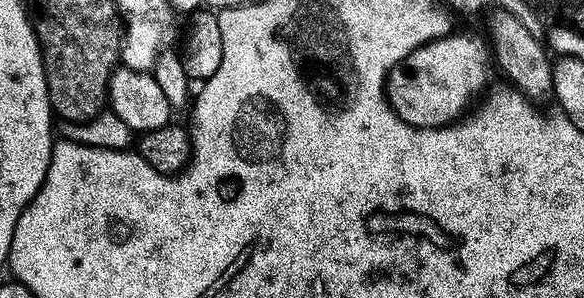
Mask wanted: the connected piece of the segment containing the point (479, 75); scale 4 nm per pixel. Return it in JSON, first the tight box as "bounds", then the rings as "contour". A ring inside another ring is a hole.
{"bounds":[389,34,491,133],"contour":[[[450,34],[419,48],[389,74],[389,106],[403,122],[421,128],[422,132],[432,133],[439,127],[458,122],[474,106],[473,98],[486,90],[489,59],[491,63],[491,51],[486,40],[457,34]]]}

